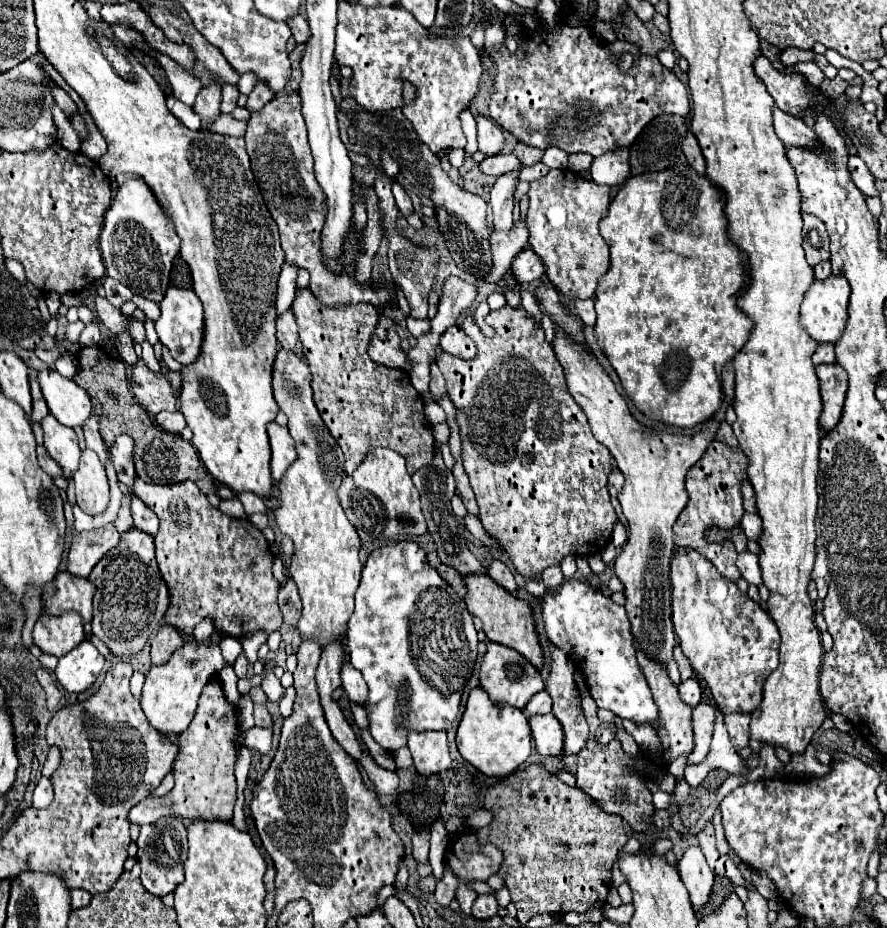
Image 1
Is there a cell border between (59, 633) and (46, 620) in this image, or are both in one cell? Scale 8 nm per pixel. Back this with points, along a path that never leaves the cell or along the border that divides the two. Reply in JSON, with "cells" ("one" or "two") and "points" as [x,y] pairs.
{"cells":"one","points":[[52,626]]}

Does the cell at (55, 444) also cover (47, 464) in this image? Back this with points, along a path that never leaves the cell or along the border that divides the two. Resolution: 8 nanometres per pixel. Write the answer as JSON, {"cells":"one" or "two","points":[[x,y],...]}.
{"cells":"two","points":[[43,445],[46,447],[46,450],[48,450],[48,454],[52,456],[52,458],[63,468],[65,477]]}

